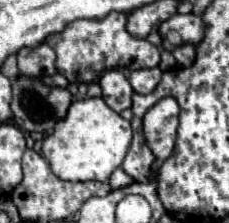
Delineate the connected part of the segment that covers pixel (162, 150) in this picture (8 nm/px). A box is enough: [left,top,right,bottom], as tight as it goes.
[143,96,179,164]

